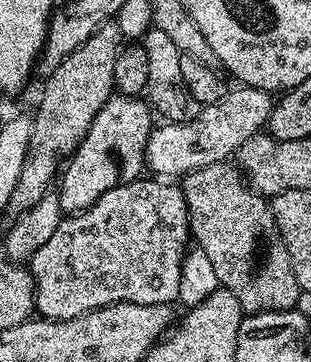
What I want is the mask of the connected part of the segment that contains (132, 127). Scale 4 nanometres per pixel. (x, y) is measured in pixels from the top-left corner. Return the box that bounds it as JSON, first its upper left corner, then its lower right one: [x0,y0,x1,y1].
[58,94,154,212]

